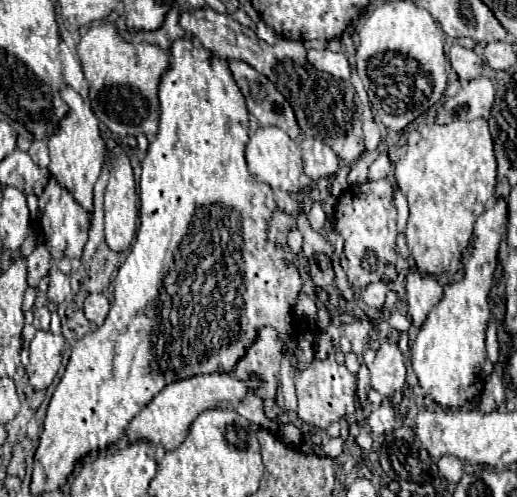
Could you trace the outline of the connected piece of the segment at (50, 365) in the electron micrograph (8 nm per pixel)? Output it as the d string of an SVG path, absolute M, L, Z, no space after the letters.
M36 332L30 342L30 364L26 366L26 374L30 384L36 390L46 390L62 364L64 336L52 332Z

